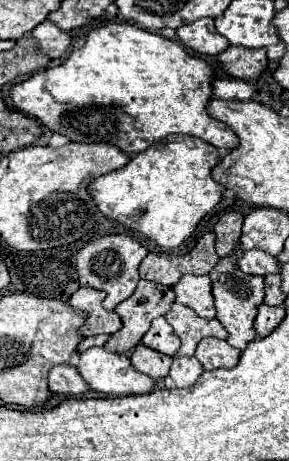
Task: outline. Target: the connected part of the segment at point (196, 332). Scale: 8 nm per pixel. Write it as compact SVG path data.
M175 303L165 319L175 329L175 335L181 339L181 349L177 355L193 355L197 343L203 337L217 337L227 339L225 327L217 319L201 319L189 307Z

